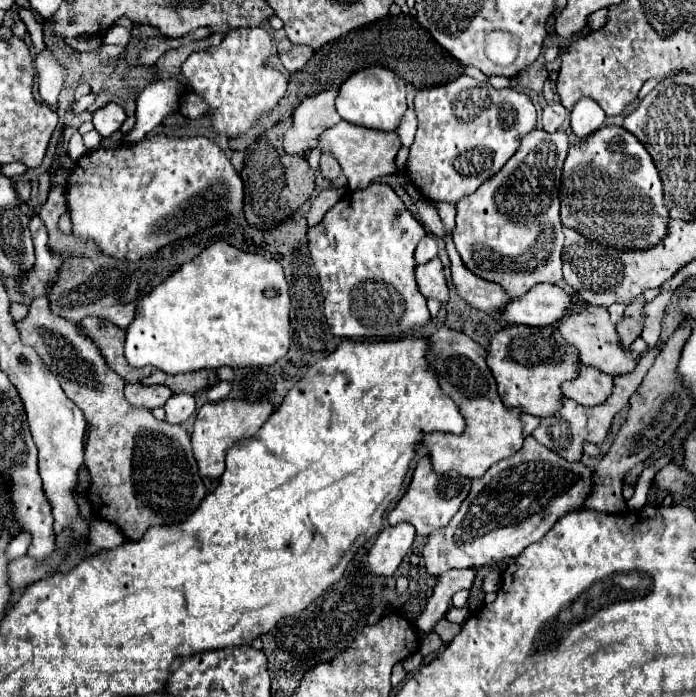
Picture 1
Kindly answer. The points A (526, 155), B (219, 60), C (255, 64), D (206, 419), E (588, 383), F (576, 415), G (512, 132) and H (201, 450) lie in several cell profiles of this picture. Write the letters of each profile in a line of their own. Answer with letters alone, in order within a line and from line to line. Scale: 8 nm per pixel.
A
B C
D H
E
F
G

